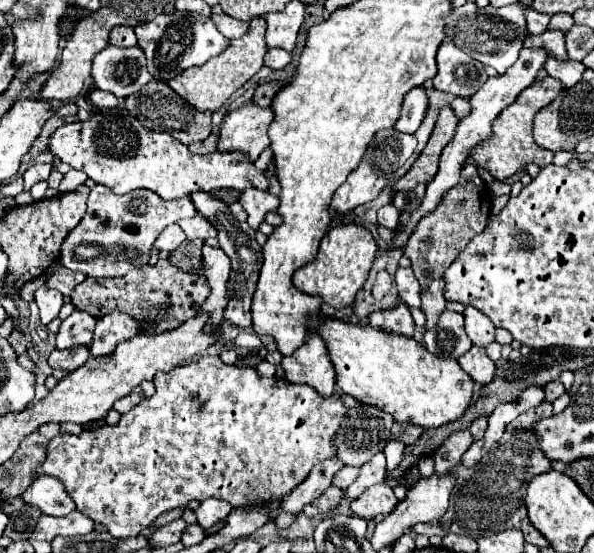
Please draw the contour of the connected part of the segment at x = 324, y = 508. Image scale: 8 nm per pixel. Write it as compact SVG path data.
M328 487L328 489L324 491L324 495L320 495L320 499L316 499L316 501L308 503L308 507L304 507L302 513L308 515L308 517L316 517L316 515L320 515L320 513L328 513L328 511L336 509L342 499L344 499L344 491L342 491L342 489L338 489L338 487Z

